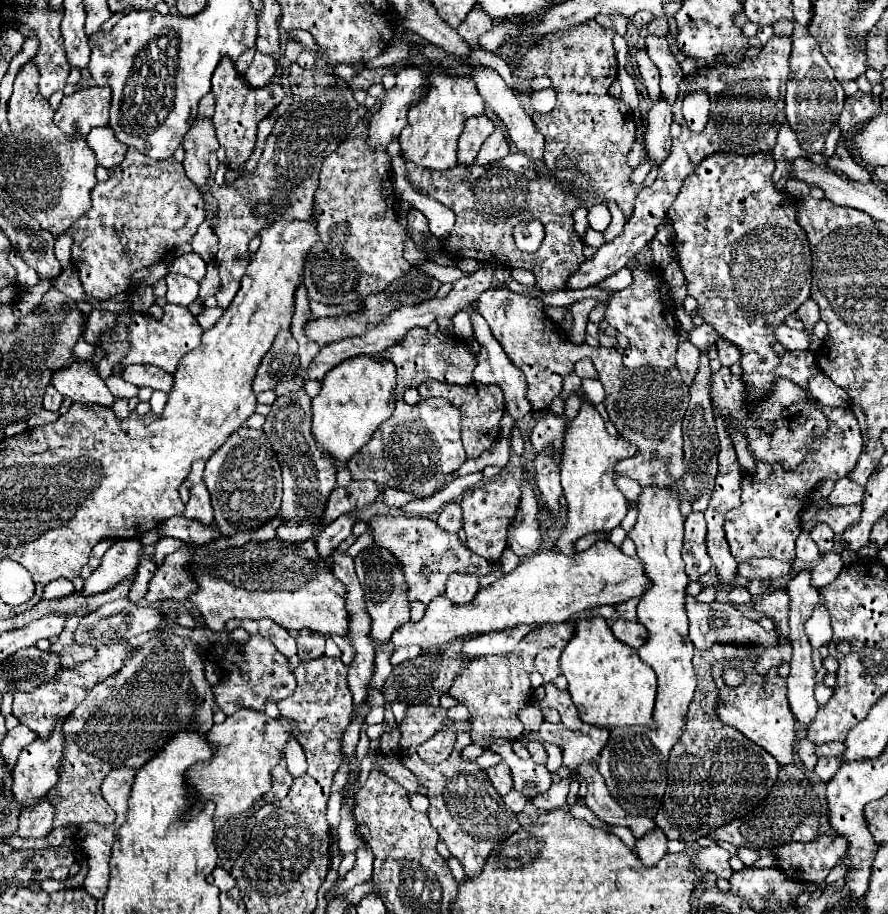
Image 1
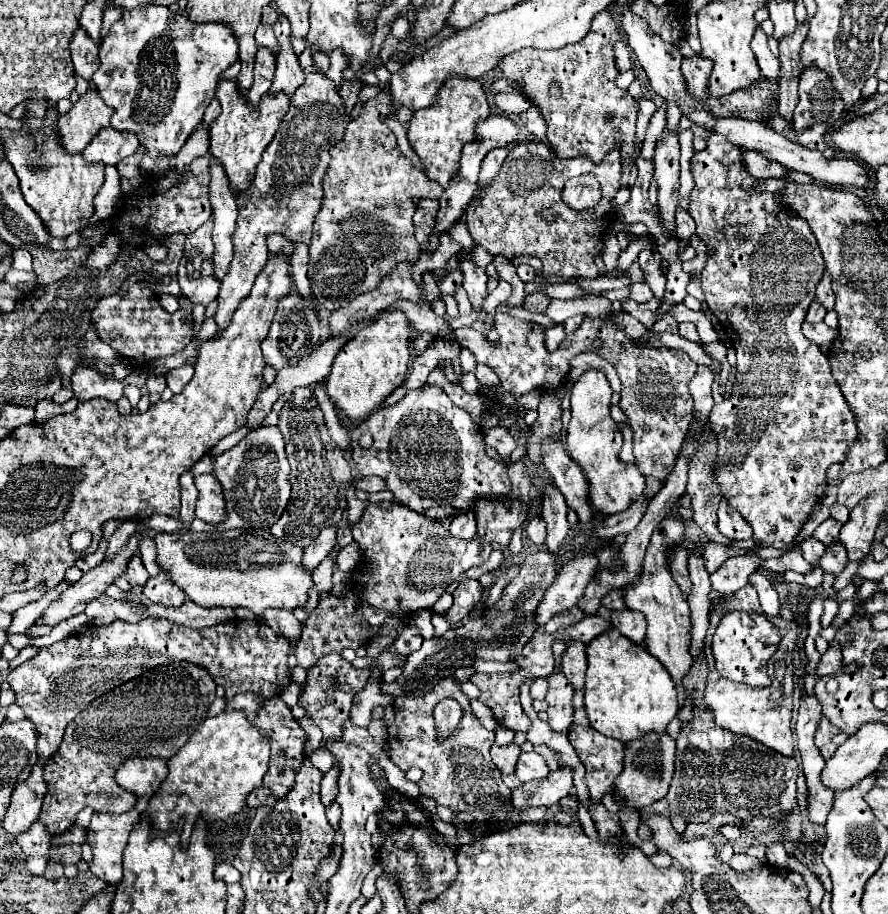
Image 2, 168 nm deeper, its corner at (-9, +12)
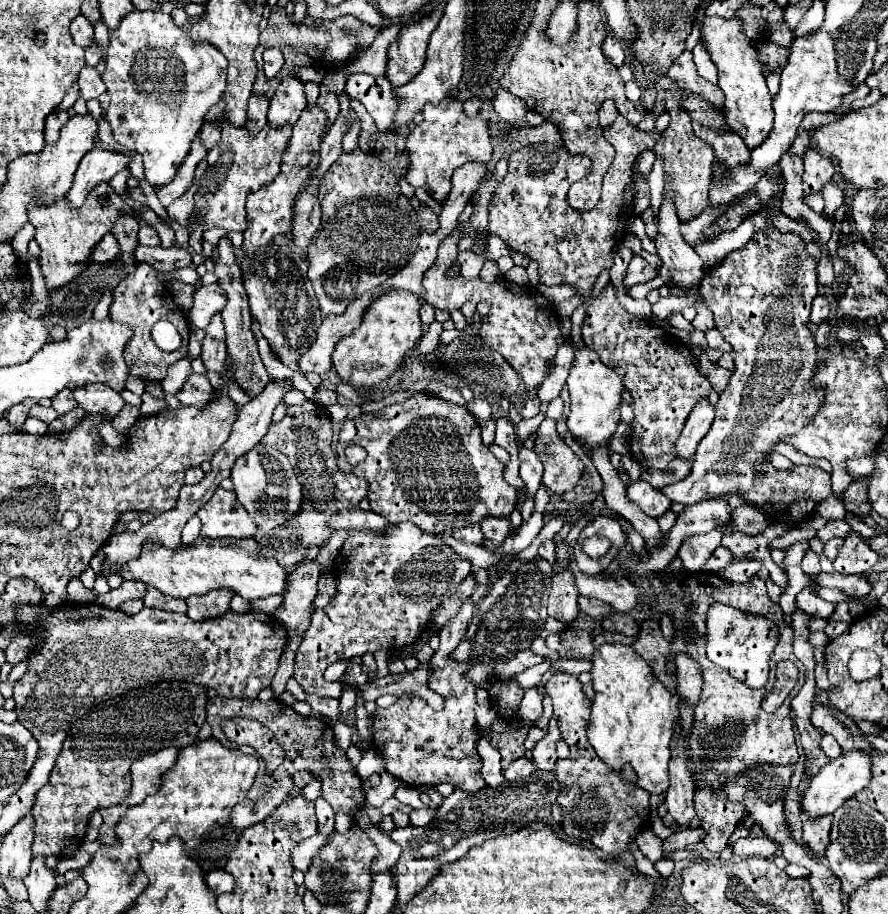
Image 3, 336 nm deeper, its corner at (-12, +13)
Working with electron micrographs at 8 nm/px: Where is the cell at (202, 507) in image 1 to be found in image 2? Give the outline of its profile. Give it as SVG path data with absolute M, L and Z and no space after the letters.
M210 473L196 477L198 487L198 503L196 503L196 517L206 523L220 523L226 519L224 509L224 495L218 479Z

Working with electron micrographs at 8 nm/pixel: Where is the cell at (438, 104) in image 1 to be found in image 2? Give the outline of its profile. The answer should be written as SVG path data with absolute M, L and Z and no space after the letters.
M446 79L438 91L436 103L426 109L414 111L408 127L408 141L422 159L426 175L440 183L444 189L448 181L456 175L460 163L460 149L464 143L474 139L474 125L490 115L490 105L486 91L480 81L474 79Z

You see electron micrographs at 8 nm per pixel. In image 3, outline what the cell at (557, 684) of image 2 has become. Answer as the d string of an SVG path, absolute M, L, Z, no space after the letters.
M551 718L549 722L549 734L533 748L533 764L537 764L537 772L549 772L557 762L555 742L561 738L561 732L557 730L557 720Z

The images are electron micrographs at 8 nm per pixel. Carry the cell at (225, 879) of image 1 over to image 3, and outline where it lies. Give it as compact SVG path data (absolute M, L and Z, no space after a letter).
M213 870L209 874L205 874L205 882L207 886L211 886L211 890L219 896L223 892L231 892L233 890L233 876L227 874L225 870Z

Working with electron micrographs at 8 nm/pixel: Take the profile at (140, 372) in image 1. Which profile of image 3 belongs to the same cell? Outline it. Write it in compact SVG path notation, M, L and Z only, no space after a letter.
M191 374L183 386L183 390L177 394L181 404L185 406L197 406L205 408L209 406L209 398L213 398L213 386L209 384L207 376Z

